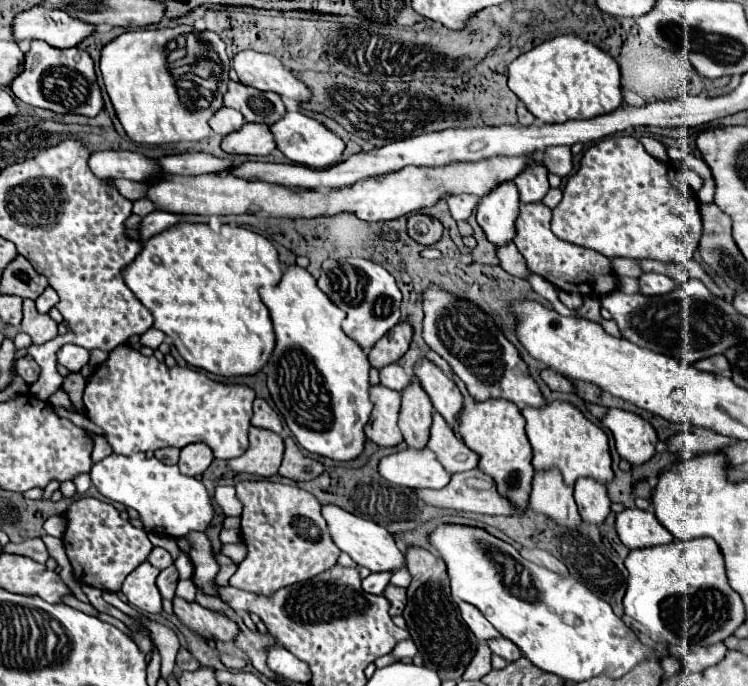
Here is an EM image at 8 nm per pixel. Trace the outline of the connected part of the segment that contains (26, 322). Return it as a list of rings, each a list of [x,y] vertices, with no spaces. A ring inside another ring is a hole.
[[[24,299],[24,319],[20,323],[20,329],[32,337],[34,343],[46,343],[58,335],[58,323],[50,319],[48,315],[38,313],[34,307],[36,303],[32,299]]]

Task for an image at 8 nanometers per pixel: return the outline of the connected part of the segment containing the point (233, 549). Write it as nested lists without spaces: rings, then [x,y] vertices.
[[[236,543],[236,545],[222,545],[220,547],[220,553],[222,555],[228,555],[236,565],[246,557],[246,547],[242,543]]]

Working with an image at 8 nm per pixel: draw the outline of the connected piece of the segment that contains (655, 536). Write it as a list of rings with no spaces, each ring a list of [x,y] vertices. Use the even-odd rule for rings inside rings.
[[[638,507],[618,513],[616,531],[620,535],[620,541],[624,541],[624,545],[630,549],[642,549],[674,541],[670,531],[656,519],[654,513],[642,511]]]

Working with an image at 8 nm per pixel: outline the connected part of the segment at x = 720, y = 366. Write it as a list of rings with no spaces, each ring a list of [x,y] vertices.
[[[716,355],[712,359],[704,359],[698,363],[698,369],[700,371],[708,371],[708,373],[714,373],[714,375],[722,375],[722,377],[730,377],[732,371],[730,371],[730,365],[728,365],[728,359],[724,355]]]

